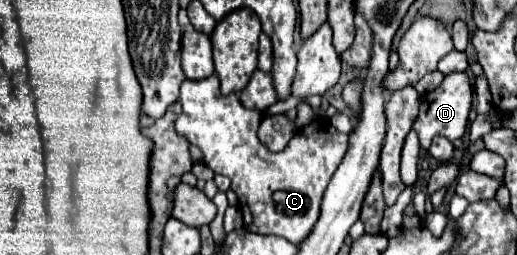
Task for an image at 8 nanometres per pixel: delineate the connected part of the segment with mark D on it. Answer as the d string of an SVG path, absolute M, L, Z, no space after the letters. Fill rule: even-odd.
M467 72L449 74L449 76L445 76L445 80L433 92L423 94L419 116L417 116L415 126L413 126L417 130L417 134L419 134L421 148L427 150L435 136L445 136L451 142L461 140L465 136L465 132L467 132L471 106L473 106L473 86L471 86L471 80L469 80Z

